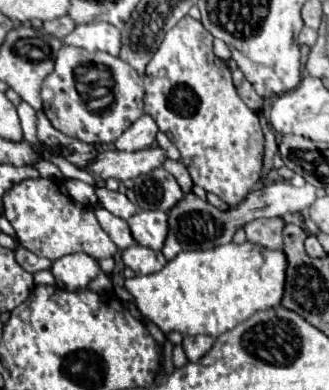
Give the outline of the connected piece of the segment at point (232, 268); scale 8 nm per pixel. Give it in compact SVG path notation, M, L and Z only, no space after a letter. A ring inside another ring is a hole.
M245 240L243 244L225 244L209 250L187 250L179 252L177 258L165 264L163 270L147 276L133 276L125 280L125 288L135 296L135 304L139 312L155 322L165 334L177 330L185 334L207 334L217 338L219 334L235 328L243 320L247 320L257 310L267 310L277 306L283 298L287 256L283 250L269 250L259 244L251 244Z

